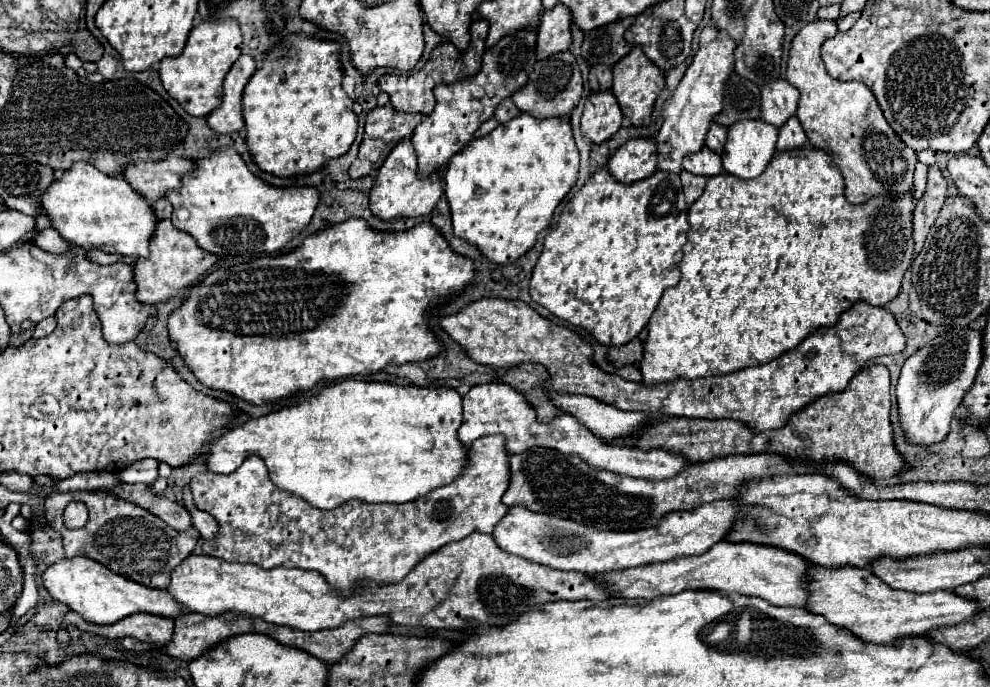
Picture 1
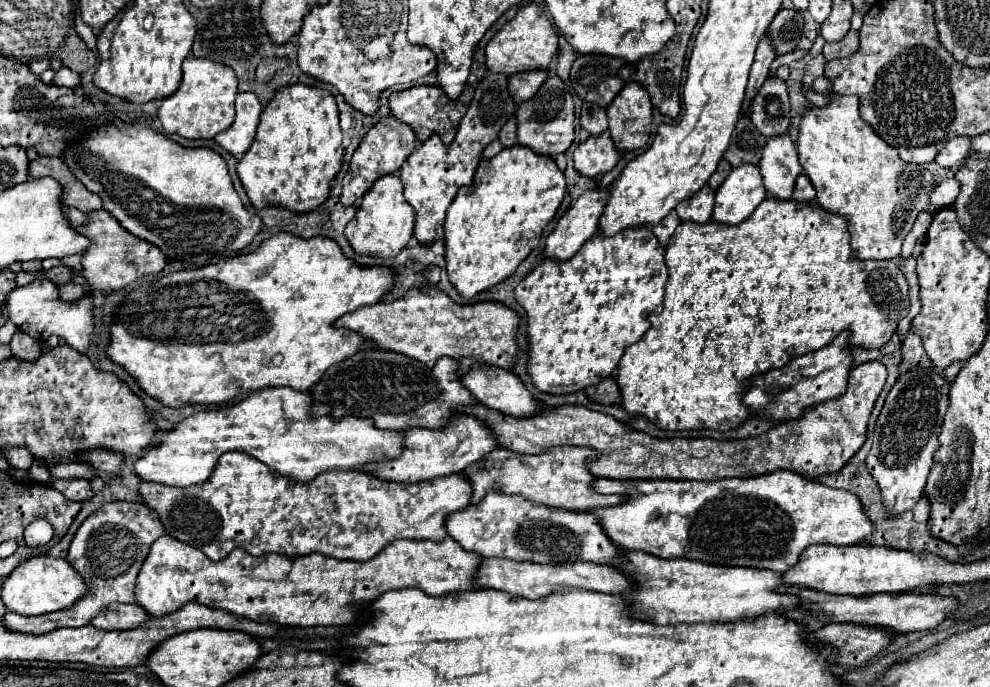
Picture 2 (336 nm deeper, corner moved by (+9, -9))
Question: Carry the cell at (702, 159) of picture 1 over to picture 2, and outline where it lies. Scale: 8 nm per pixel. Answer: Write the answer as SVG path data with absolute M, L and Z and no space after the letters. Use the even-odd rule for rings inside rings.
M705 184L697 194L693 194L693 198L687 198L685 202L681 202L681 206L677 206L677 214L683 222L693 220L703 224L709 222L713 206L715 206L715 190L709 184Z

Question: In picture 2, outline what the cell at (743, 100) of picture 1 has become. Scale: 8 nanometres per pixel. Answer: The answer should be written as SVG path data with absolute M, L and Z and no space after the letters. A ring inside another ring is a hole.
M741 114L739 122L733 130L733 138L729 148L725 150L723 158L731 164L731 166L741 166L741 162L753 162L759 164L761 160L761 150L765 146L765 136L753 126L751 122L751 114Z

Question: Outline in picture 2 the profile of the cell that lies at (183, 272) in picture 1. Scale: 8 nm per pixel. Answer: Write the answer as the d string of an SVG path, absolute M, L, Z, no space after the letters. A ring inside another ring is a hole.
M107 210L89 214L89 224L79 226L77 230L81 230L81 234L93 242L93 246L83 254L83 276L93 290L121 290L137 278L157 274L165 268L165 256L161 250L157 250L157 246L151 242L129 234Z

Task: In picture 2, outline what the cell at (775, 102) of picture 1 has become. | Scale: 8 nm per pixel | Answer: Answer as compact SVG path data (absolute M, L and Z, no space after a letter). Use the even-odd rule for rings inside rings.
M789 132L781 136L771 136L763 148L759 162L763 182L769 196L789 200L793 194L793 180L801 174L801 164L797 158L797 148Z

